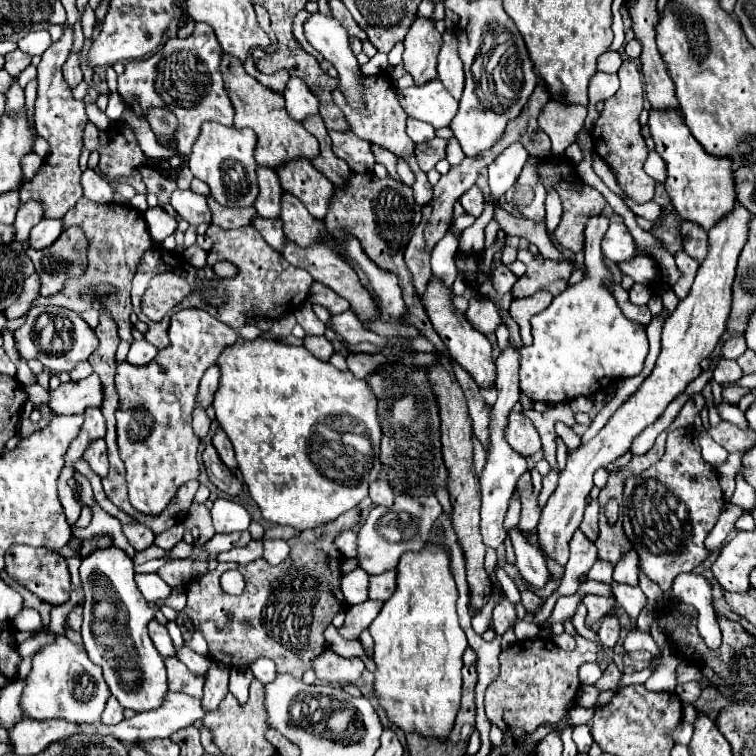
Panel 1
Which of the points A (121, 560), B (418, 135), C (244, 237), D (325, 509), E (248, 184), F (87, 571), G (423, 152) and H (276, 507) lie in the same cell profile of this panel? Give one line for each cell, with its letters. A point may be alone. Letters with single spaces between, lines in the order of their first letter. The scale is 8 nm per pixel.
A F
B
C
D H
E
G

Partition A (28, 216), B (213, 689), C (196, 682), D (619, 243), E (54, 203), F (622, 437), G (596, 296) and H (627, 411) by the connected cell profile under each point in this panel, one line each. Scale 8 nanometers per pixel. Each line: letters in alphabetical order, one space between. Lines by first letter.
A
B
C
D
E
F H
G

